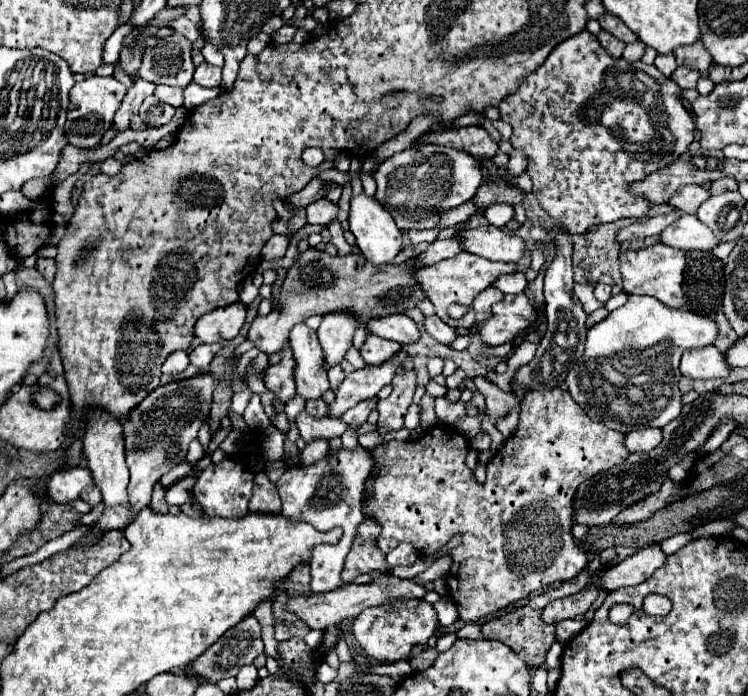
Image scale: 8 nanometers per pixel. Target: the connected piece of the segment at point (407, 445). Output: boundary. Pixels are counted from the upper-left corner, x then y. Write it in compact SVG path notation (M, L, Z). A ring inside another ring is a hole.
M559 387L525 395L521 401L517 429L487 465L485 483L477 483L473 471L467 467L467 451L467 437L451 425L433 425L415 441L385 441L369 451L373 465L379 471L375 477L369 477L373 493L367 495L365 489L361 501L363 515L381 523L381 535L375 539L375 545L383 553L389 553L401 541L407 541L421 555L431 555L439 551L451 535L463 533L463 543L451 551L453 567L447 573L447 589L457 603L459 619L479 621L483 615L491 615L519 599L525 599L529 593L545 585L573 579L587 567L587 555L575 545L571 535L573 521L539 525L539 519L561 519L561 505L571 507L575 489L581 481L623 463L629 453L623 433L589 419L573 401L569 391Z

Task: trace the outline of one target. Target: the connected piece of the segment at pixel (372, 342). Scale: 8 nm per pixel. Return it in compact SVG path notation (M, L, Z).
M367 335L365 345L361 349L361 357L369 363L369 365L379 365L383 361L387 361L389 357L393 357L397 351L401 349L399 343L389 341L389 339L381 339L377 335Z

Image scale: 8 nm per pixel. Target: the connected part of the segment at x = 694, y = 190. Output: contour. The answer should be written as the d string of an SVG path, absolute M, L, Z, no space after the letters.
M683 185L673 197L671 197L671 207L683 211L683 213L695 213L695 209L707 201L711 197L709 189L701 187L701 185Z

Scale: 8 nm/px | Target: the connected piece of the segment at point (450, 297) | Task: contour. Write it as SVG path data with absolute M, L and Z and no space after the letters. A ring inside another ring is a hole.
M459 253L447 261L441 261L437 265L431 265L431 267L423 267L419 271L419 283L423 285L425 293L427 293L427 299L431 299L431 303L435 305L435 313L437 317L449 317L449 307L453 303L457 305L465 305L467 307L467 313L461 317L461 319L445 319L449 325L455 325L455 327L465 327L469 329L473 323L475 323L475 309L473 309L473 301L477 297L477 293L485 291L487 287L491 287L499 275L505 275L505 273L515 273L517 271L517 265L515 263L495 263L495 261L489 261L489 259L483 259L479 255L473 255L473 253Z

